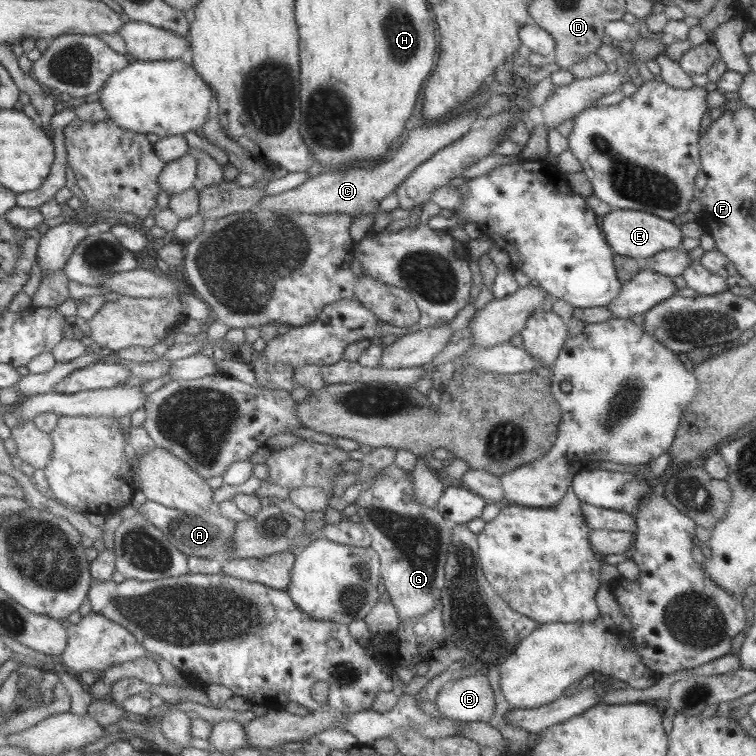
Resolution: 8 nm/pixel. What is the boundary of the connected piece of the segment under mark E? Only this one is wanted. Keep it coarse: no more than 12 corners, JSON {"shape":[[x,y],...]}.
{"shape":[[613,208],[601,230],[611,252],[649,259],[682,248],[679,227]]}

